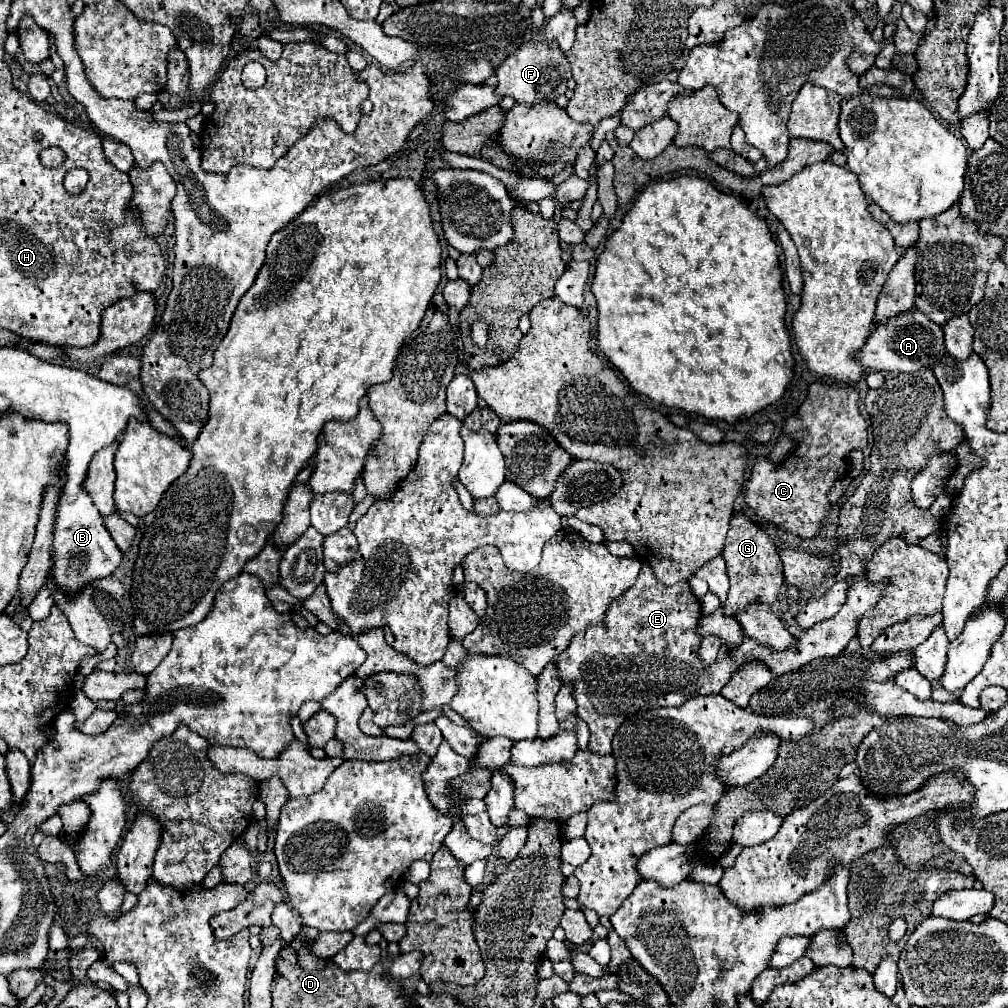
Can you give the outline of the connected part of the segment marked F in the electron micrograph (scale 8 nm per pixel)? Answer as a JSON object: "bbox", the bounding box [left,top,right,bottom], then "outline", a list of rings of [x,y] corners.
{"bbox":[496,42,572,106],"outline":[[[528,42],[528,44],[522,44],[512,56],[504,60],[504,64],[496,70],[496,78],[498,78],[496,94],[500,98],[512,96],[520,104],[534,106],[536,102],[554,102],[560,94],[564,94],[566,82],[572,78],[572,72],[566,56],[562,56],[556,44]]]}

